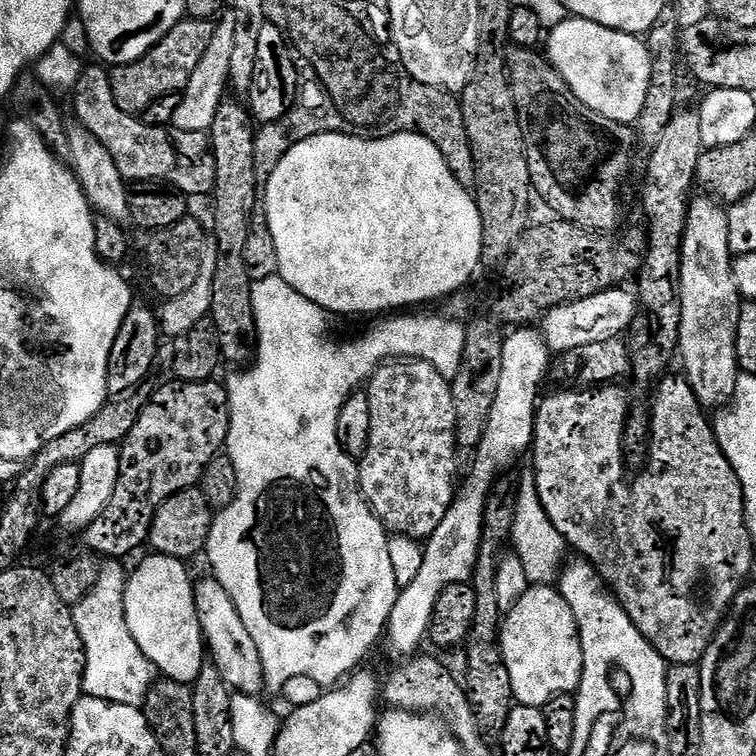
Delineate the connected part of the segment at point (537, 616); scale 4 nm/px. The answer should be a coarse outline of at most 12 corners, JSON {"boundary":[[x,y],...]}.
{"boundary":[[529,586],[524,624],[500,625],[517,705],[575,693],[580,631],[566,598]]}

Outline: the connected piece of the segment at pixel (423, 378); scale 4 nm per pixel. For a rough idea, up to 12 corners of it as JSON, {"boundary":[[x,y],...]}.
{"boundary":[[377,368],[360,490],[427,541],[458,489],[451,383]]}

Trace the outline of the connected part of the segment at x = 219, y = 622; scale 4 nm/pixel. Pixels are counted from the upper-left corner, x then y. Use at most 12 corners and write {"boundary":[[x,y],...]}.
{"boundary":[[198,589],[211,663],[240,694],[265,687],[264,667],[226,590]]}

